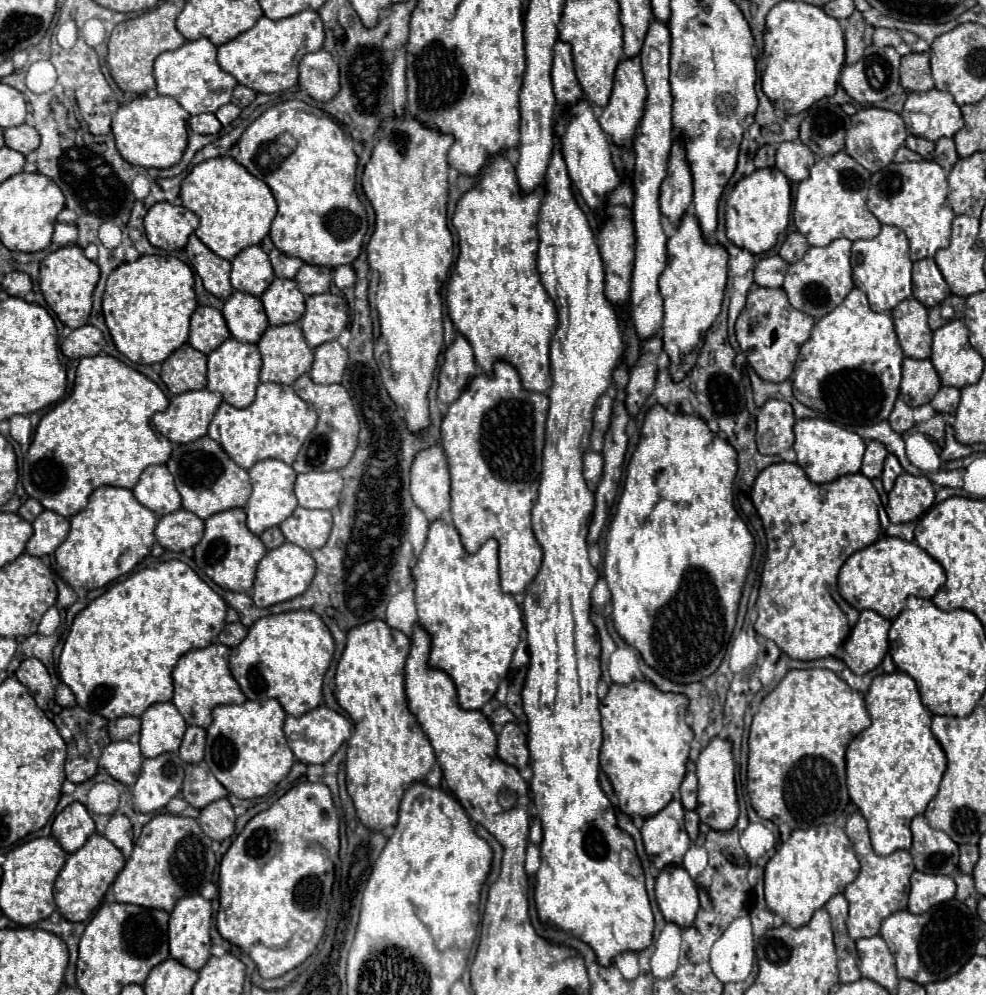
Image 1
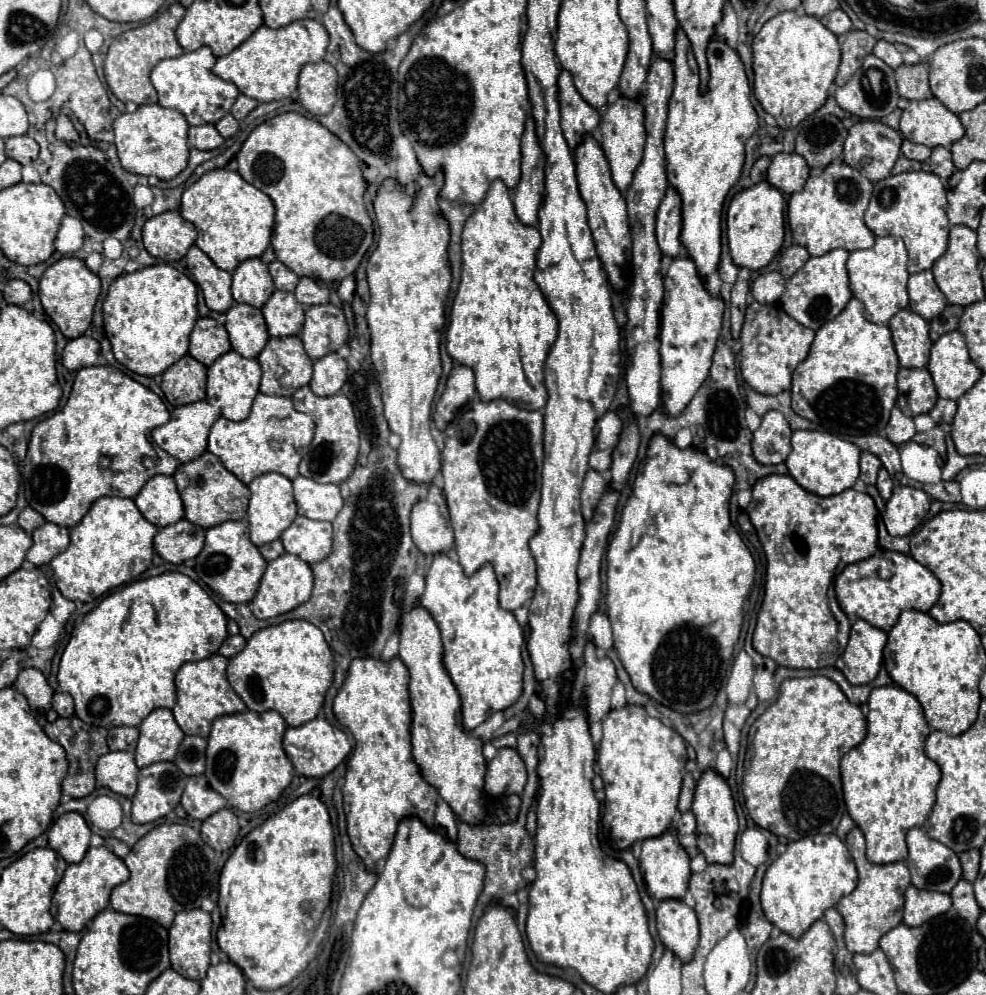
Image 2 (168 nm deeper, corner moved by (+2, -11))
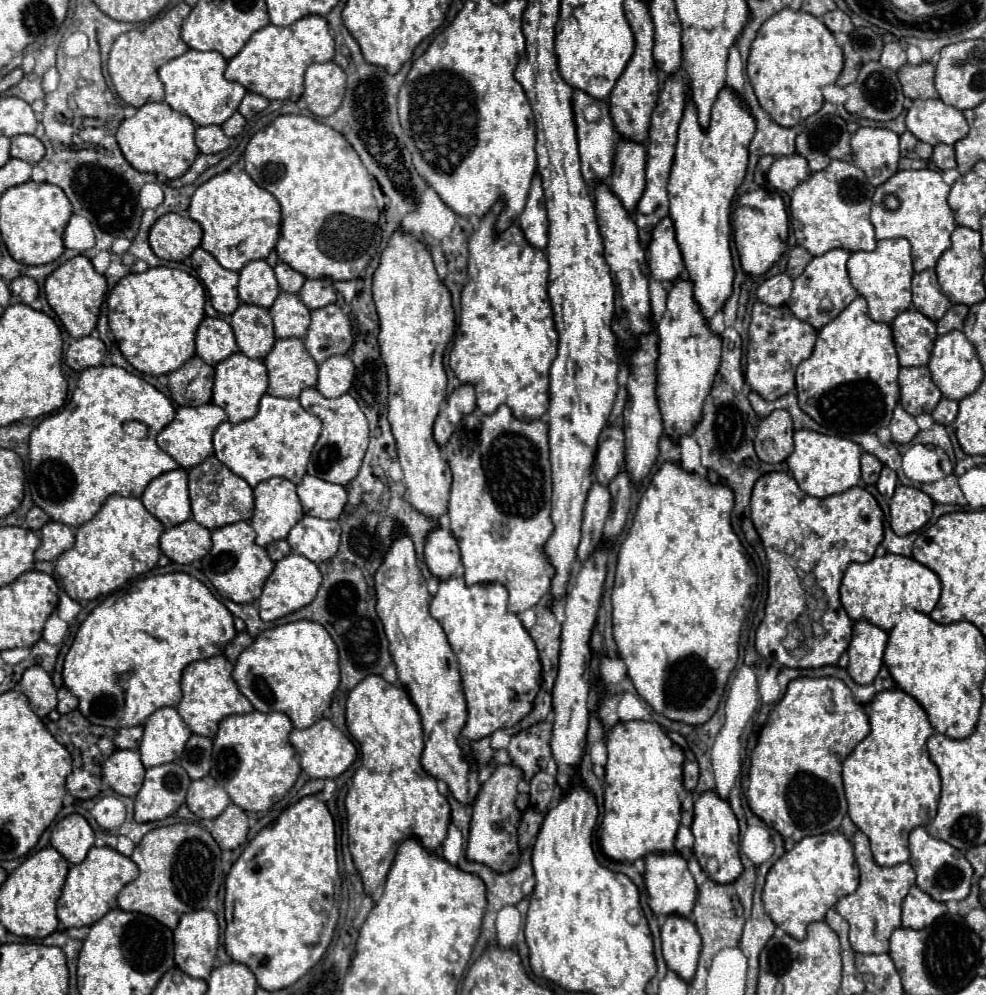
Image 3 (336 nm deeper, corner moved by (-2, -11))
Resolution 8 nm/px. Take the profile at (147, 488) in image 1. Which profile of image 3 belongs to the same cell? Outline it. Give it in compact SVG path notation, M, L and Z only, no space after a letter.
M175 469L155 477L143 497L145 509L159 519L165 527L175 527L187 519L191 519L189 493L187 493L187 471Z

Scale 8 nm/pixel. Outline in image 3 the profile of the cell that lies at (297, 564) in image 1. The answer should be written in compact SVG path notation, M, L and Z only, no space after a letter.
M289 553L287 557L283 557L281 561L275 563L273 573L265 581L263 593L257 601L259 615L263 617L263 621L275 621L275 619L279 619L287 613L293 613L293 611L309 605L315 599L319 585L321 585L321 573L319 573L317 565L313 561L309 561L307 557L303 557L303 555Z

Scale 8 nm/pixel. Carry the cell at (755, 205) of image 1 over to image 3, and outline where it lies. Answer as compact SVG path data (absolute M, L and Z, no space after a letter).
M759 187L739 197L733 213L733 239L745 273L763 275L783 255L787 235L789 235L789 221L785 205L775 189Z

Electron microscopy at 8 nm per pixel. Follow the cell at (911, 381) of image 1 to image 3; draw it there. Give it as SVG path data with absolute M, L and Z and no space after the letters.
M903 367L899 371L901 385L901 407L909 415L933 413L941 399L941 391L931 379L929 367Z

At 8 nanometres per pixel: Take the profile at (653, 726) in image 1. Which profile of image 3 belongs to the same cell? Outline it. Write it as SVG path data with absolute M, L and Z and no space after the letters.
M625 721L607 735L609 761L605 765L605 799L601 821L601 849L615 861L633 863L649 853L673 851L681 821L683 749L673 743L655 721Z

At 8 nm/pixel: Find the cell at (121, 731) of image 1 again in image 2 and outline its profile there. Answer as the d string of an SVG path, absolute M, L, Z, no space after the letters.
M113 727L107 735L107 743L111 751L129 751L133 753L137 747L139 731L137 727Z

